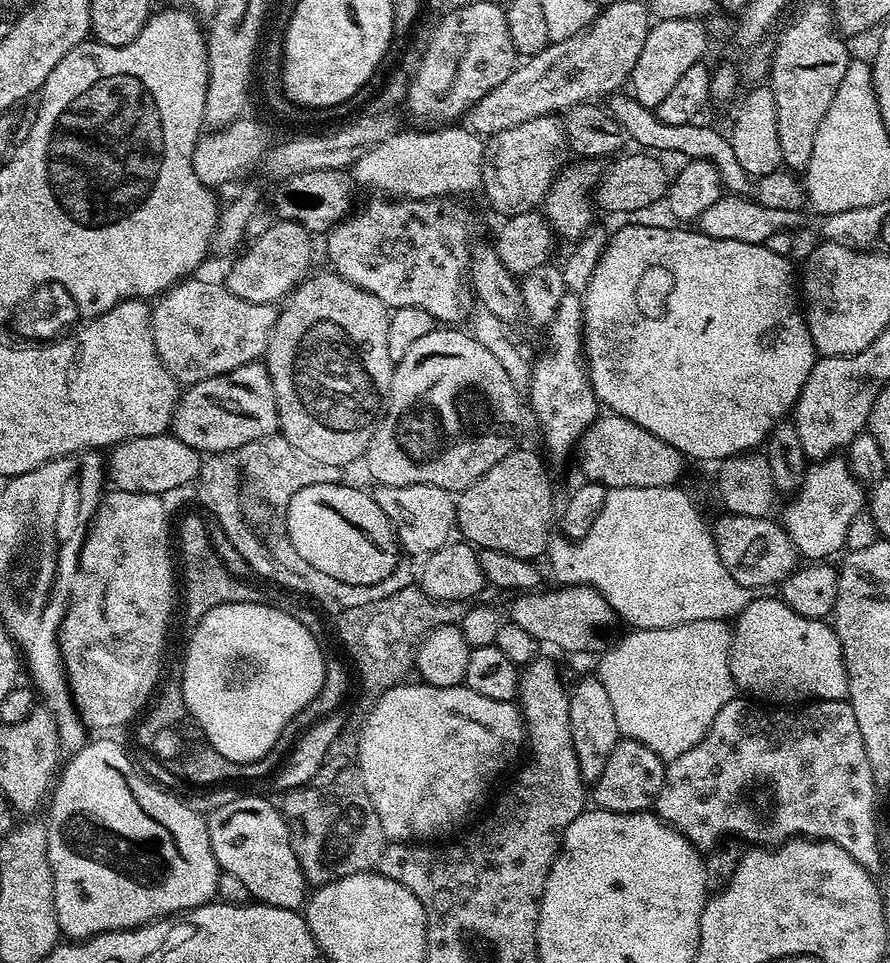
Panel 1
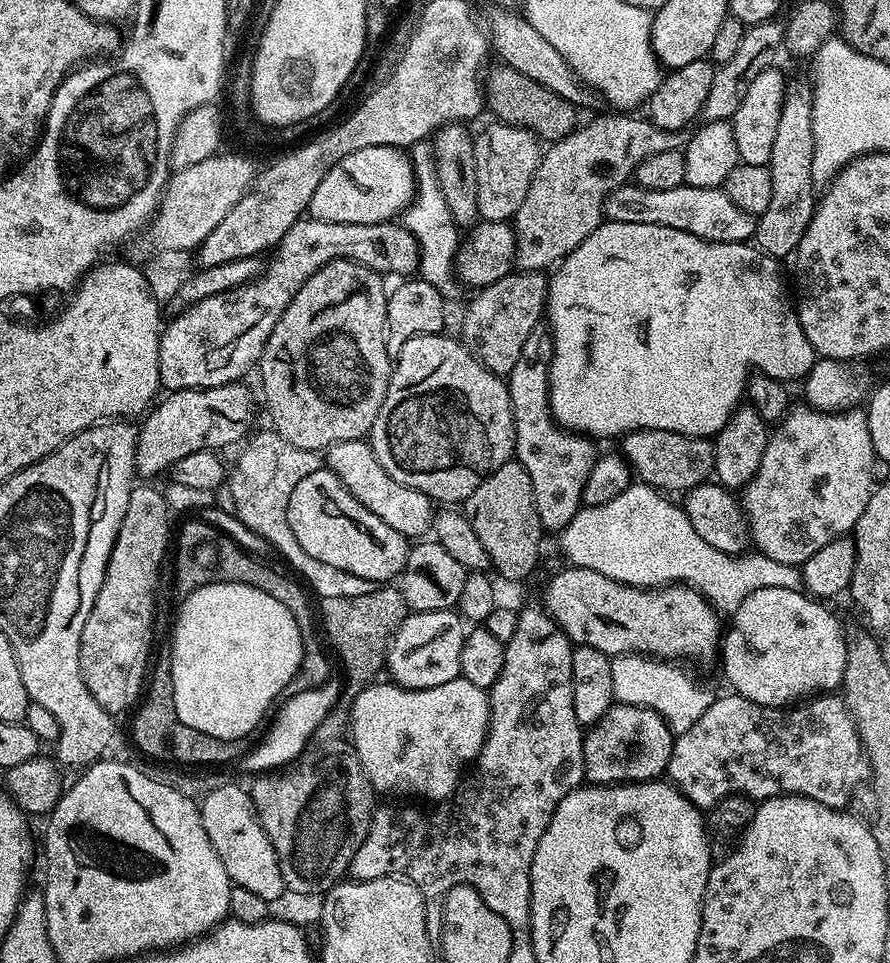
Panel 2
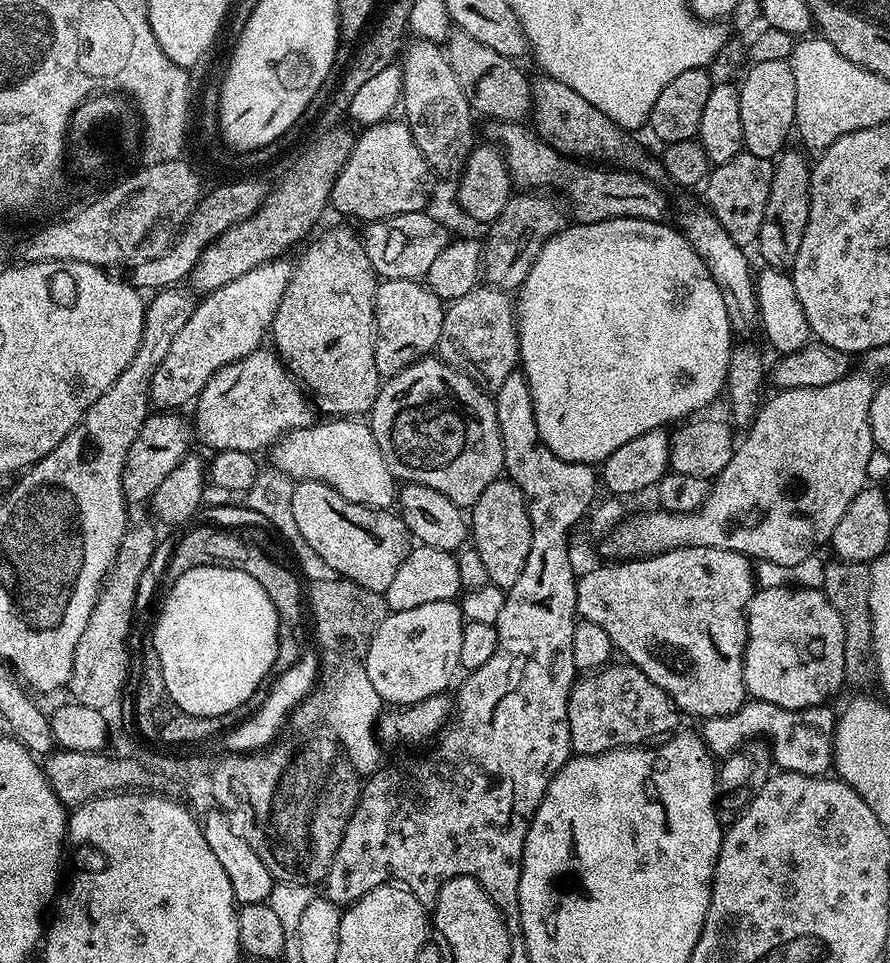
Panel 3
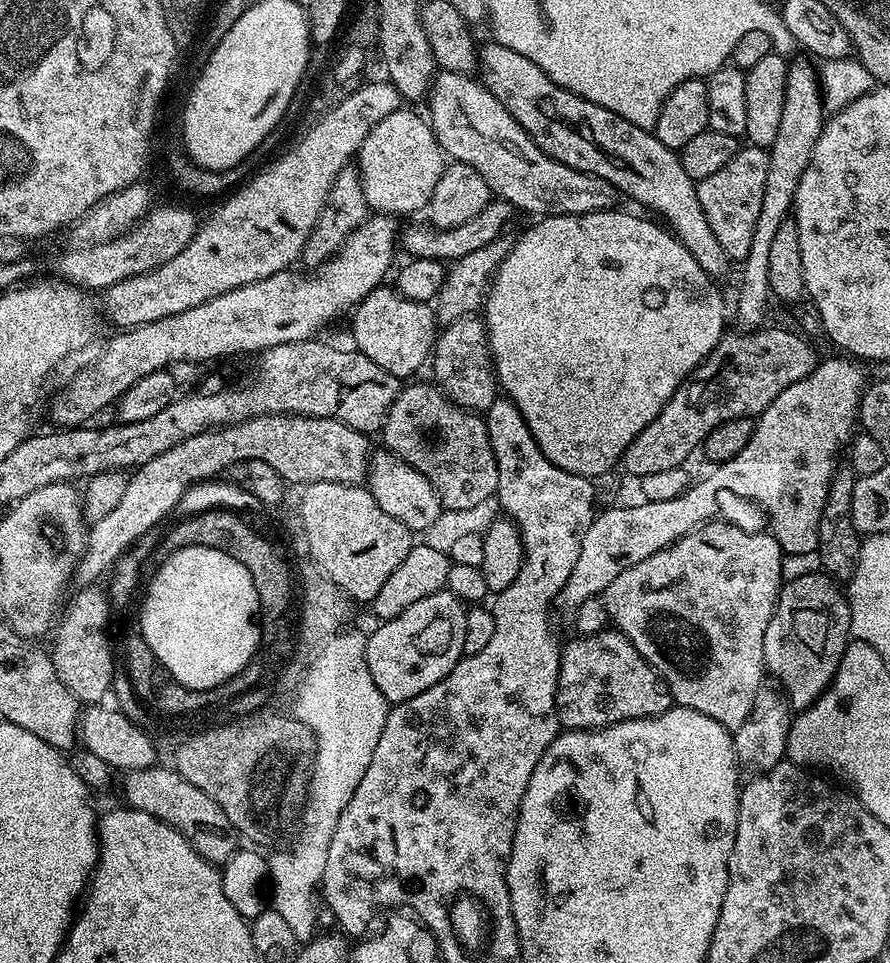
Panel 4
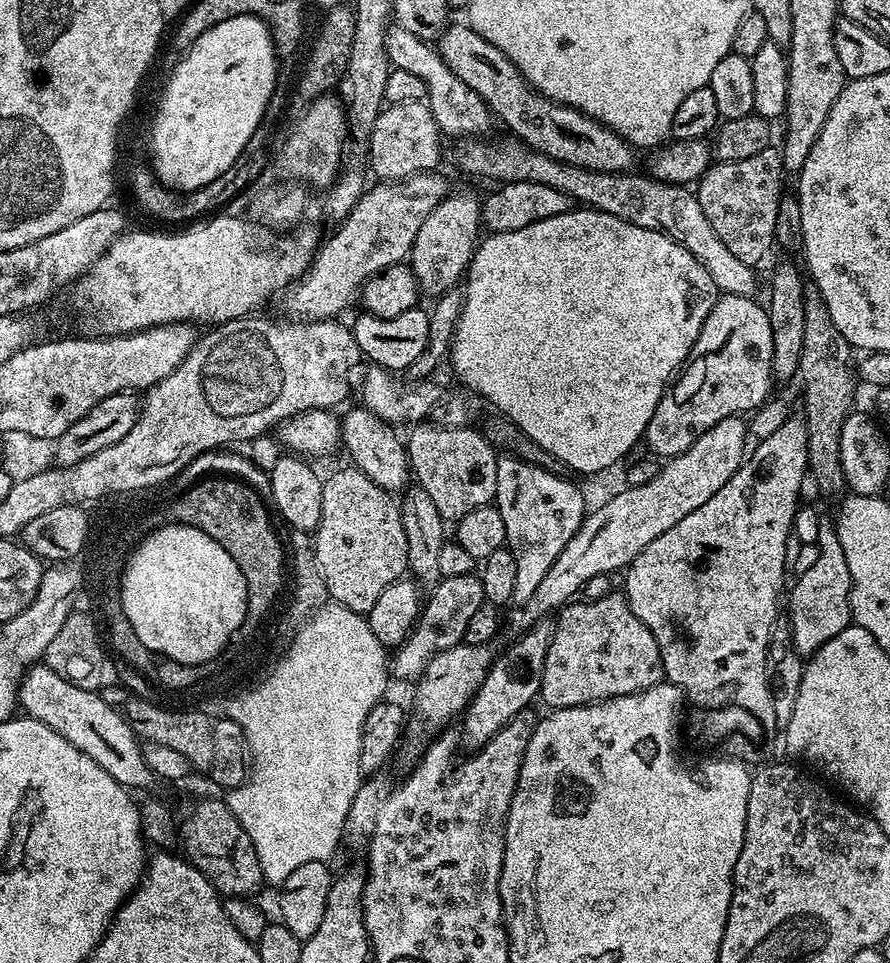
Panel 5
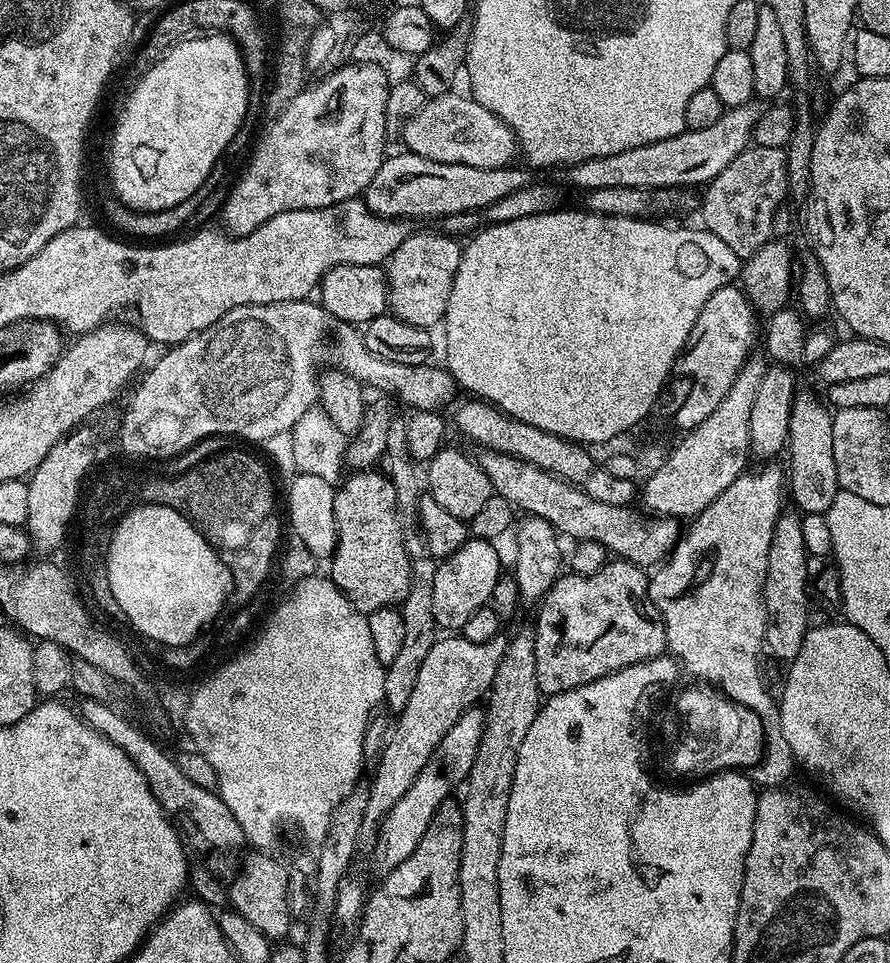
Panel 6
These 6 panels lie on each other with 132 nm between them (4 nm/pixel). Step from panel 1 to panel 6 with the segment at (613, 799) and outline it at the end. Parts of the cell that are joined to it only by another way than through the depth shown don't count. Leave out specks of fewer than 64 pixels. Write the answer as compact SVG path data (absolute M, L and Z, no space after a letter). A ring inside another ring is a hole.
M612 558L589 576L567 575L558 575L538 604L540 613L536 616L534 627L534 662L538 670L538 686L545 697L557 696L571 688L589 684L643 660L653 660L665 651L668 639L664 623L648 596L649 573L640 565Z

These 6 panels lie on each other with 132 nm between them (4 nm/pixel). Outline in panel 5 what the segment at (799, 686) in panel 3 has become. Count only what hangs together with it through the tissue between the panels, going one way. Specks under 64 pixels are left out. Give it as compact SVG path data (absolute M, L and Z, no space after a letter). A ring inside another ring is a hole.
M818 519L818 538L815 543L818 546L818 558L814 561L814 566L810 566L810 570L801 572L795 577L796 585L793 586L792 593L790 588L786 596L786 604L788 600L786 623L792 633L792 645L801 654L817 652L819 648L826 646L826 642L830 642L830 638L834 638L834 634L842 634L842 630L846 630L849 624L853 623L850 566L846 566L846 554L842 550L842 542L838 542L836 525L831 519Z

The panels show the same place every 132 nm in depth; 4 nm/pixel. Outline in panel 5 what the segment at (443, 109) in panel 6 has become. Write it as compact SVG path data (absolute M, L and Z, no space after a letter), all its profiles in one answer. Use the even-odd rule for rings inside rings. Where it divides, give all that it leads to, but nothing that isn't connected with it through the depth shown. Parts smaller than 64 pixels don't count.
M460 138L456 144L456 164L472 176L489 176L495 182L538 182L566 193L569 197L602 213L613 214L623 221L631 222L642 229L658 230L679 242L705 266L714 279L717 291L728 295L753 297L758 286L755 269L737 257L718 238L713 226L706 219L695 193L685 185L662 183L651 175L635 172L613 173L592 171L589 168L558 162L538 150L529 148L515 138L500 140L491 144L488 138Z

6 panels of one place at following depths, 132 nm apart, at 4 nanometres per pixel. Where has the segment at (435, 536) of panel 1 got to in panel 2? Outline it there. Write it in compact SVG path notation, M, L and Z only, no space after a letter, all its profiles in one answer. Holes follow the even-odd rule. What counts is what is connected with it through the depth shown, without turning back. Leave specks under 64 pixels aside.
M367 439L347 440L332 445L326 452L326 464L348 487L350 494L354 494L354 498L358 498L358 502L362 502L366 510L378 514L378 518L382 518L386 526L394 526L394 530L398 530L406 538L423 537L423 532L427 533L431 529L434 501L410 486L402 486L402 482L394 482L394 478L390 478L386 470L382 470L382 462L378 462Z

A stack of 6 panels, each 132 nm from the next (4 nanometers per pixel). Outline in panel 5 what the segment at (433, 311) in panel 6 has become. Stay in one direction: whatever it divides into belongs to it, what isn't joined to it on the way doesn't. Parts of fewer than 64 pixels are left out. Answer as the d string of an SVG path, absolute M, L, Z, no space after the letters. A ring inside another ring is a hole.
M460 192L457 196L449 194L430 210L426 222L422 222L422 230L418 230L418 238L414 238L410 253L413 274L425 297L435 298L443 292L453 291L465 279L468 263L472 261L481 235L480 228L482 232L482 204L468 192Z

